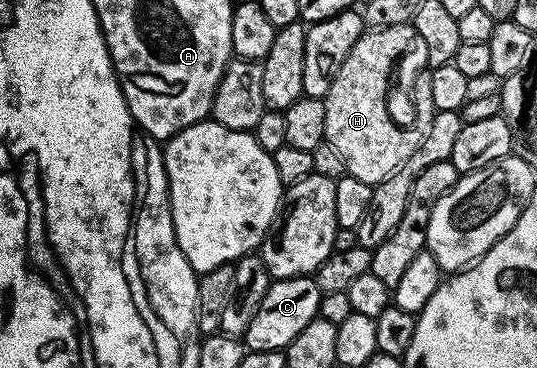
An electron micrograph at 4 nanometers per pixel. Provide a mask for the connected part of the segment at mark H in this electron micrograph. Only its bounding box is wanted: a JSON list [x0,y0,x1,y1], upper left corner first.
[324,23,419,185]

